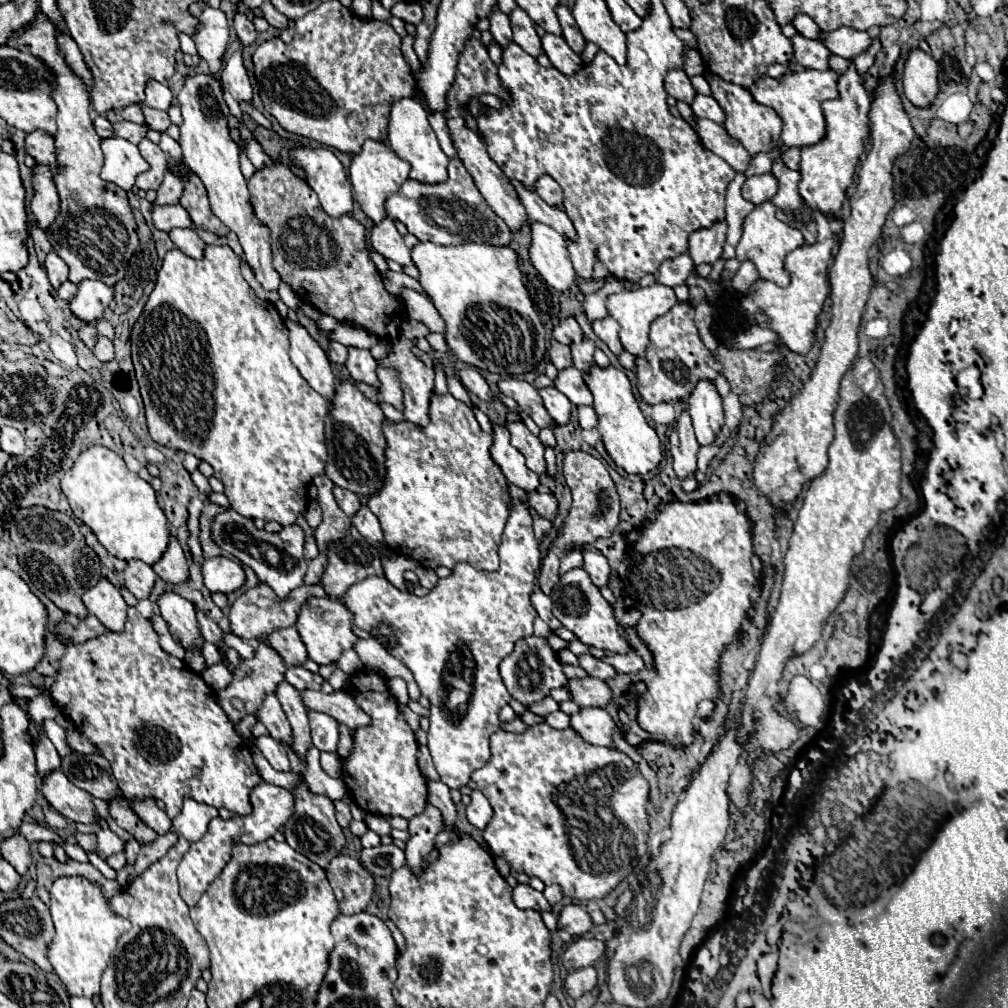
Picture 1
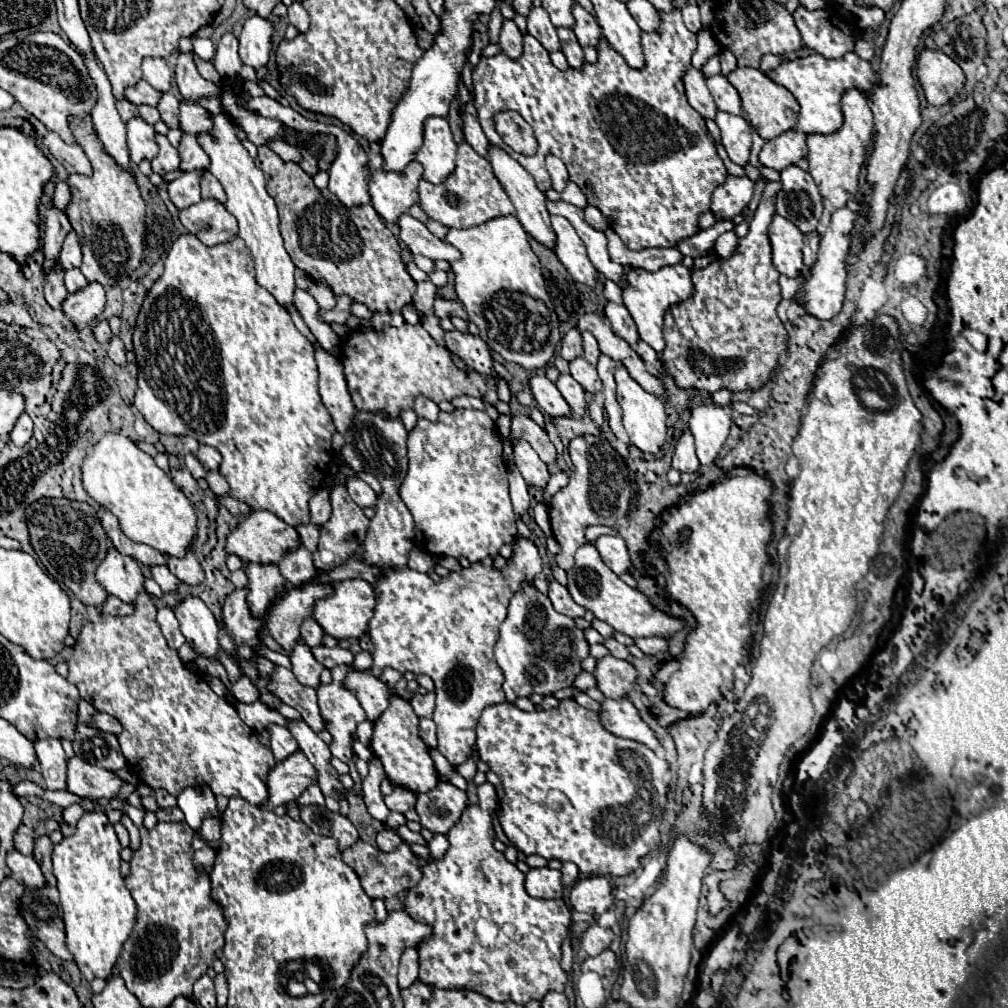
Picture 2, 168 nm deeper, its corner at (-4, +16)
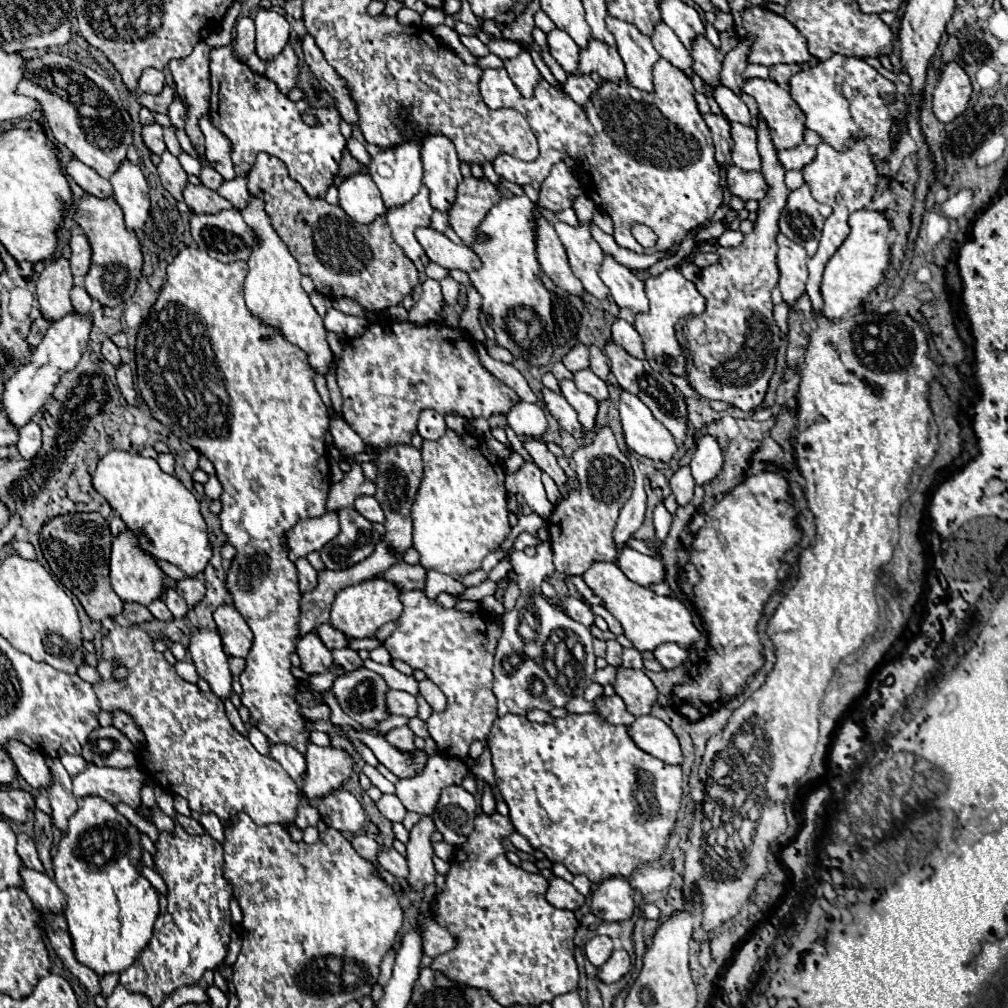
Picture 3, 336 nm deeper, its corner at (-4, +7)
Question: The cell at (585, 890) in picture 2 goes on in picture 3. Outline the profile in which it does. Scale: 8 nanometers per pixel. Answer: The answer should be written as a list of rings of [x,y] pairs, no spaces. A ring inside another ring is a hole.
[[[612,877],[604,881],[594,893],[592,893],[592,905],[590,911],[604,921],[624,921],[634,915],[636,903],[634,903],[634,889],[632,885],[622,877]]]

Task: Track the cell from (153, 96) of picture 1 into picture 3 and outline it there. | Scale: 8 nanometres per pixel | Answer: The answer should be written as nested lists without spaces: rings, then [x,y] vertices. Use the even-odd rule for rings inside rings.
[[[144,69],[138,81],[138,89],[142,93],[160,93],[162,87],[164,87],[164,73],[158,69]]]

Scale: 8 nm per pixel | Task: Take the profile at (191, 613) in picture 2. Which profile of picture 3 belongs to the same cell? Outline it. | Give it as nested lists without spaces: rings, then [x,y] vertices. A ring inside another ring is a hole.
[[[196,631],[190,639],[188,653],[198,669],[198,675],[210,685],[212,693],[218,699],[228,699],[232,693],[232,673],[220,635],[216,631]]]

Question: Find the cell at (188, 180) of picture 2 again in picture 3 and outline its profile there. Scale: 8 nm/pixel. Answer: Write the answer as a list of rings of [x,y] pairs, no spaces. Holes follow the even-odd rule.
[[[204,165],[202,167],[202,175],[200,175],[200,181],[202,181],[202,185],[206,185],[206,187],[210,187],[210,189],[218,189],[220,185],[222,185],[222,181],[224,179],[220,179],[222,175],[214,169],[214,167],[210,167],[210,165]]]

